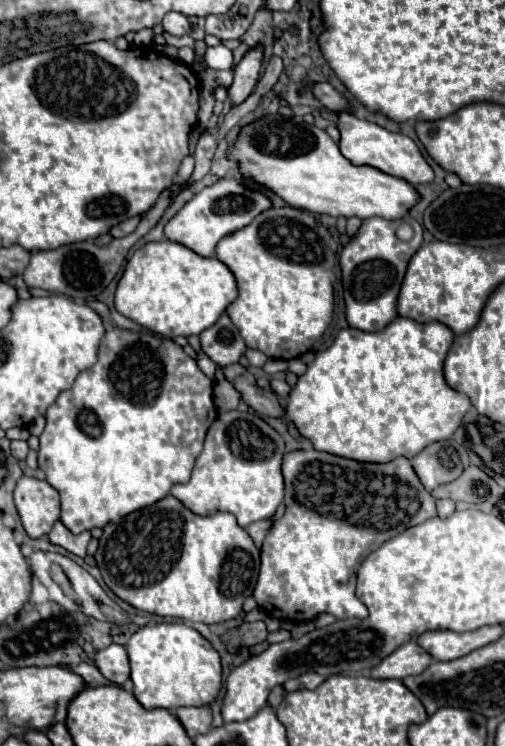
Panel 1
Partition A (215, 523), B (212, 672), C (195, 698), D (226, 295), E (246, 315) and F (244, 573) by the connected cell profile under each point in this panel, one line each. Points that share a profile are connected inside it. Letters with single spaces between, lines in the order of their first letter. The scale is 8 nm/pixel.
A F
B C
D
E

